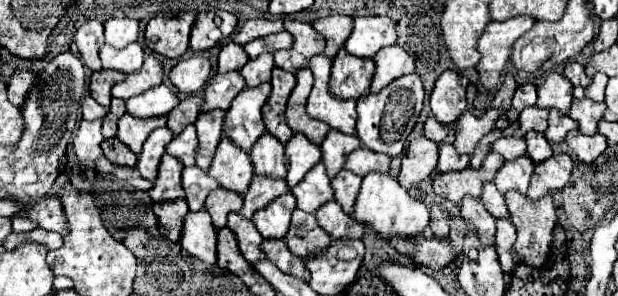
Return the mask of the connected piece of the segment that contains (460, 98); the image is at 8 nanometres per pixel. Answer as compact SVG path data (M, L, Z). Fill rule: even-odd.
M451 70L443 72L437 78L433 94L431 94L431 110L433 110L433 116L441 124L449 126L465 112L467 84L469 84L469 80L465 76L451 72Z

